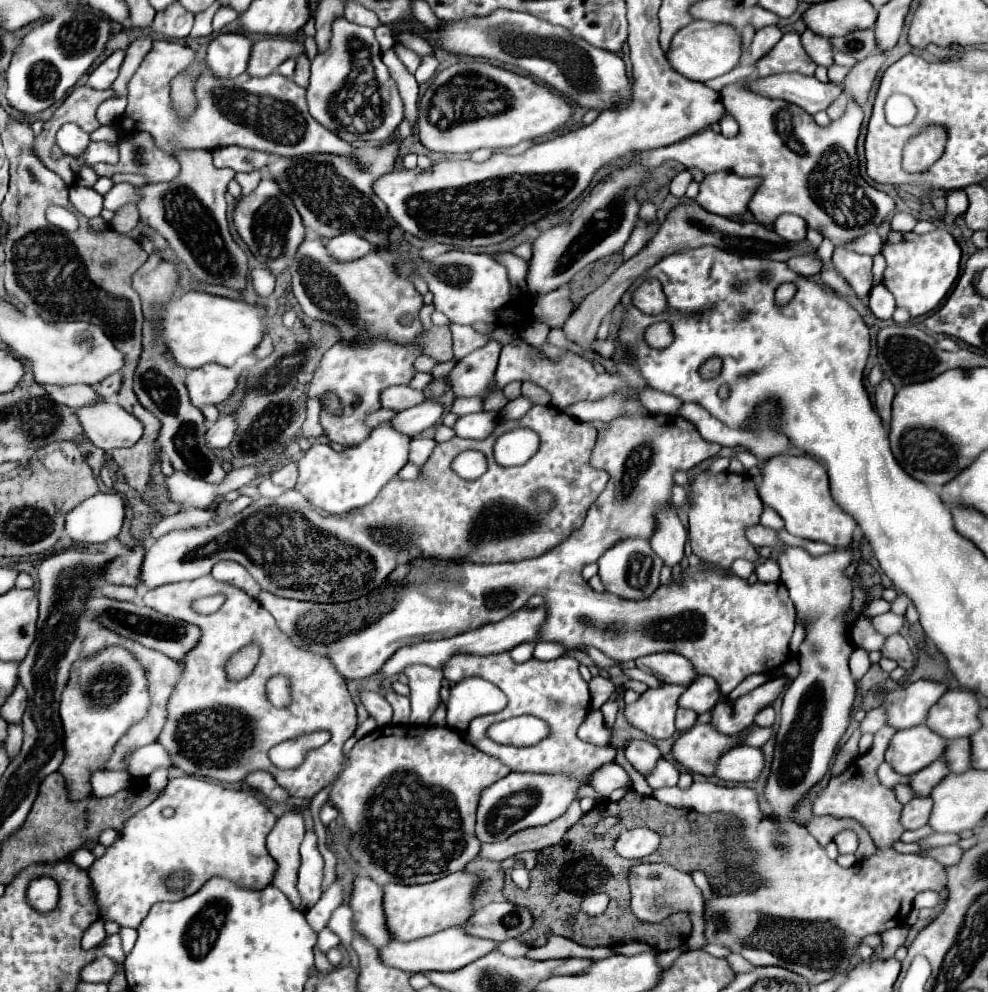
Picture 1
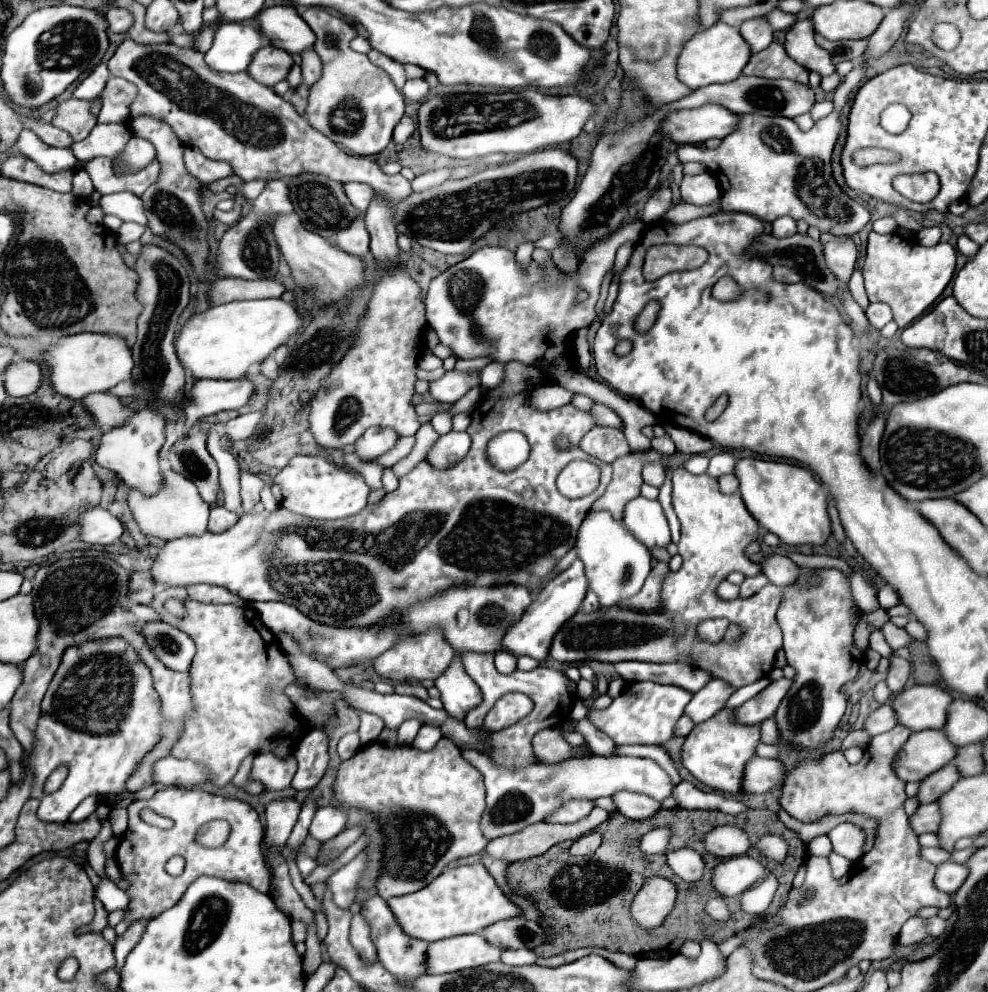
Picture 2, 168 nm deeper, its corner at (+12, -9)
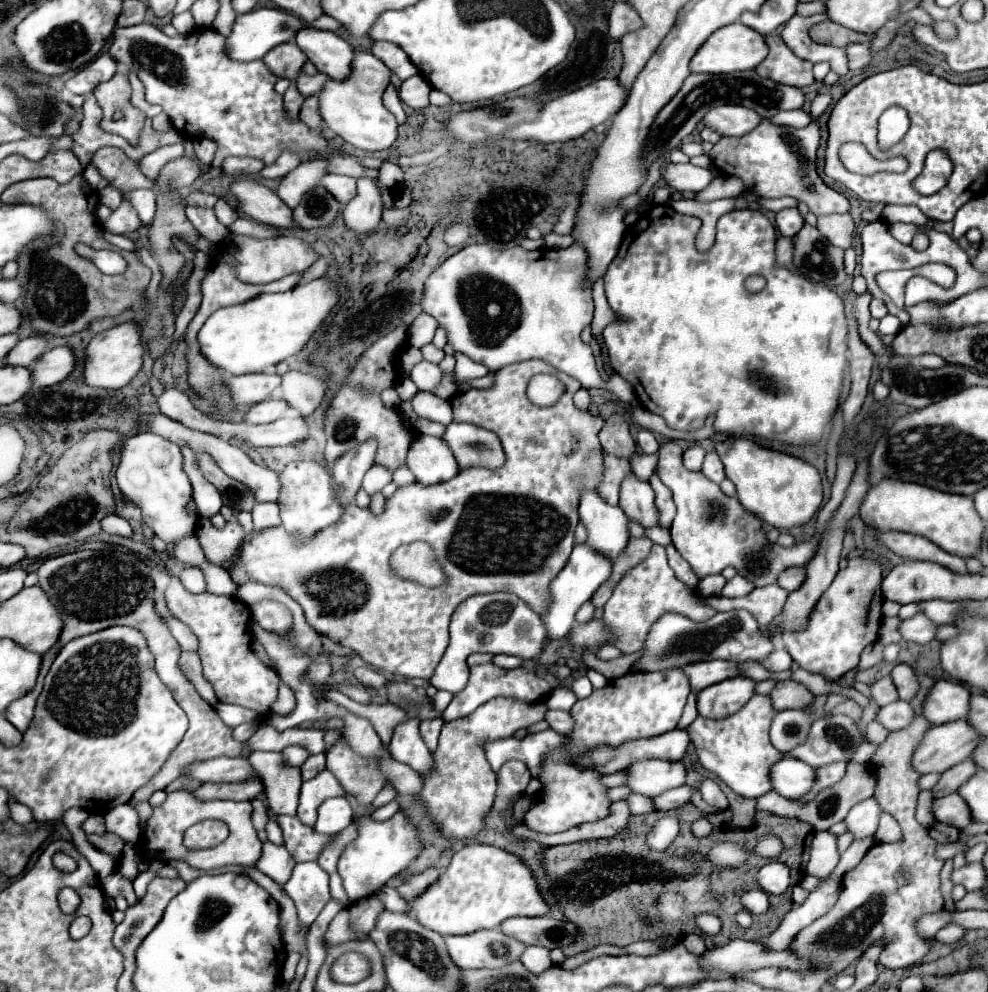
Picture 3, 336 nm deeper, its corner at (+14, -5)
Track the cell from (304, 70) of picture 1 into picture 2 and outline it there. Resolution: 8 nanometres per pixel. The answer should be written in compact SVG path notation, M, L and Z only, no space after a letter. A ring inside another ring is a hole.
M300 83L296 89L292 89L292 91L286 93L286 99L294 105L294 109L300 115L304 115L304 109L306 109L306 91L308 91L308 87L304 83Z

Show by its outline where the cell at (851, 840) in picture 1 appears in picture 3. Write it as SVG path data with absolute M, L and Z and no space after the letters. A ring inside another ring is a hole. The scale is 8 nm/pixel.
M868 797L854 805L846 817L848 831L854 833L854 839L874 835L878 829L878 819L882 815L882 807L874 797Z

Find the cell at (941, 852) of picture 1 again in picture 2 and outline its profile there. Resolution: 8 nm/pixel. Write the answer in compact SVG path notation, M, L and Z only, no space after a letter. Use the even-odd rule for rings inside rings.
M944 861L936 867L936 875L934 875L934 885L944 891L944 893L954 893L966 879L968 867L954 863L954 861Z

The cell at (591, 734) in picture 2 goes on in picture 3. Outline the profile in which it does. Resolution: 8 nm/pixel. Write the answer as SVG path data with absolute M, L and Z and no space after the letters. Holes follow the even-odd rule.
M548 709L544 719L548 721L548 725L558 731L558 733L568 733L572 729L572 717L568 711L554 711L554 709Z

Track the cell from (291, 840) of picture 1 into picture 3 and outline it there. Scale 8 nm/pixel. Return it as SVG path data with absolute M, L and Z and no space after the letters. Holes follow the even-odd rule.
M252 753L248 761L262 777L270 813L296 815L302 785L300 767L286 765L282 753Z

